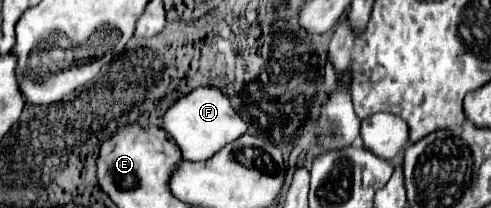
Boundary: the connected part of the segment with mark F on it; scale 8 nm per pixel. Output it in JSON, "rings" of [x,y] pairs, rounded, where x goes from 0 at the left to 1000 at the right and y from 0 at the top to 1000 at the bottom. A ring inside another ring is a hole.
{"rings":[[[403,418],[354,486],[330,563],[330,620],[354,668],[371,726],[371,755],[383,774],[415,774],[460,688],[501,639],[497,582],[481,553],[468,486],[440,418]]]}

